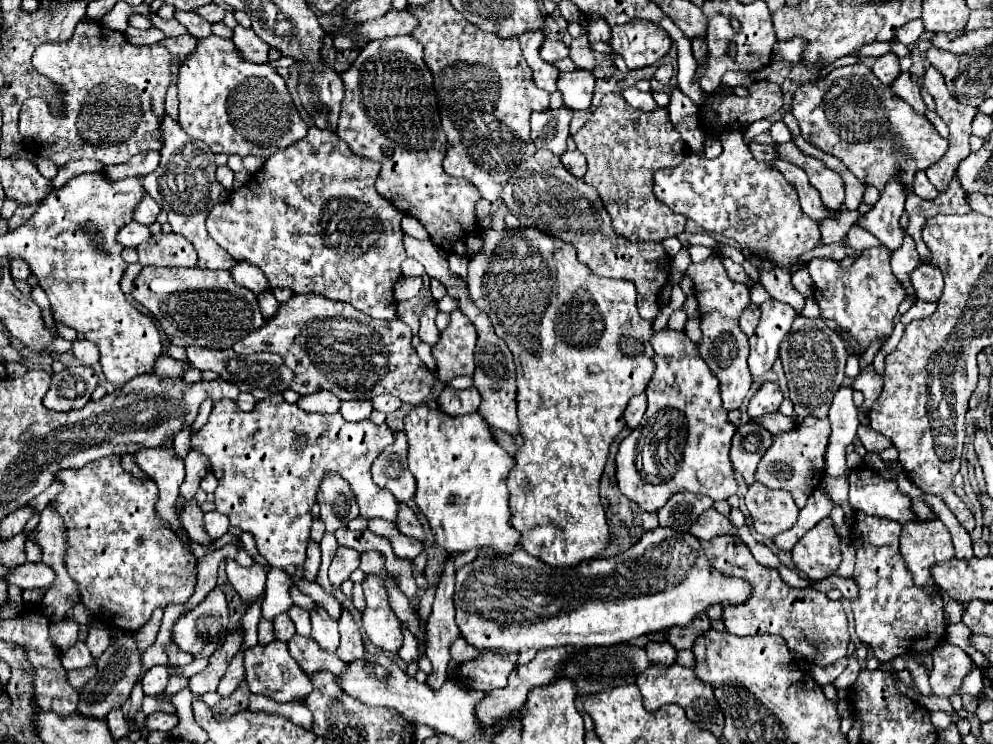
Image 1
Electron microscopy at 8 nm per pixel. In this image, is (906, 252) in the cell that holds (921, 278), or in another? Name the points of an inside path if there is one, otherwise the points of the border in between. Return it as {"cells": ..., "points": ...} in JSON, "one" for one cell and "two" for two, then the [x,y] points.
{"cells":"two","points":[[914,297],[914,290],[912,284],[910,283],[909,276],[911,275],[912,271],[916,270],[916,267],[919,267],[921,265],[921,263]]}

